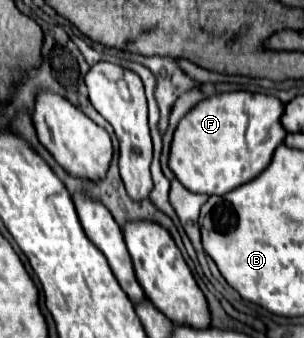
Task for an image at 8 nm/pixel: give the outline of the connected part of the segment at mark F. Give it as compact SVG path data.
M245 90L209 96L181 118L171 142L169 168L195 194L223 196L259 176L287 134L281 126L283 104L275 96Z

